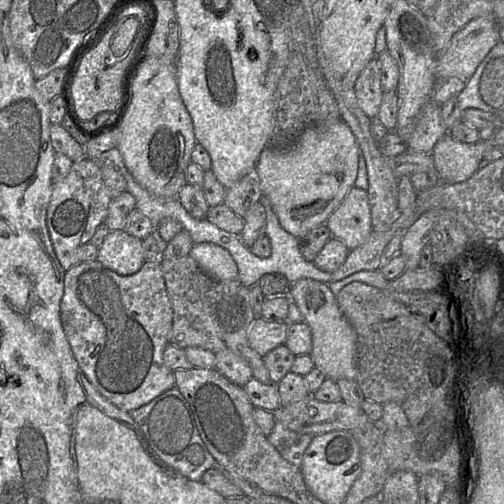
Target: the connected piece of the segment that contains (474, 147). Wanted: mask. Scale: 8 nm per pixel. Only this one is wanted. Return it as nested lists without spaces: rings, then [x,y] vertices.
[[[449,133],[442,136],[432,151],[432,159],[440,180],[454,184],[470,178],[482,166],[483,154],[491,139],[462,143]]]

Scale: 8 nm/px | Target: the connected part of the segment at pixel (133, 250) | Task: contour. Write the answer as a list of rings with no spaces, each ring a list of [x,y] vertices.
[[[113,230],[102,242],[97,260],[119,275],[132,275],[146,262],[142,239],[124,230]]]

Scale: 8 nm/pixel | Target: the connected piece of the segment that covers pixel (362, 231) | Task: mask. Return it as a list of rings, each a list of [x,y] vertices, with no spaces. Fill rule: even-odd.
[[[351,188],[325,225],[332,237],[341,240],[350,251],[363,245],[372,232],[367,191]]]

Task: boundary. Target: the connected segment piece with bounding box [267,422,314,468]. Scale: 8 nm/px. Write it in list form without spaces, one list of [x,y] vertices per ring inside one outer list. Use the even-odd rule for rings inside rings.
[[[276,422],[271,433],[267,435],[268,441],[279,454],[298,468],[301,466],[304,452],[313,437],[309,434],[294,432],[280,422]]]

